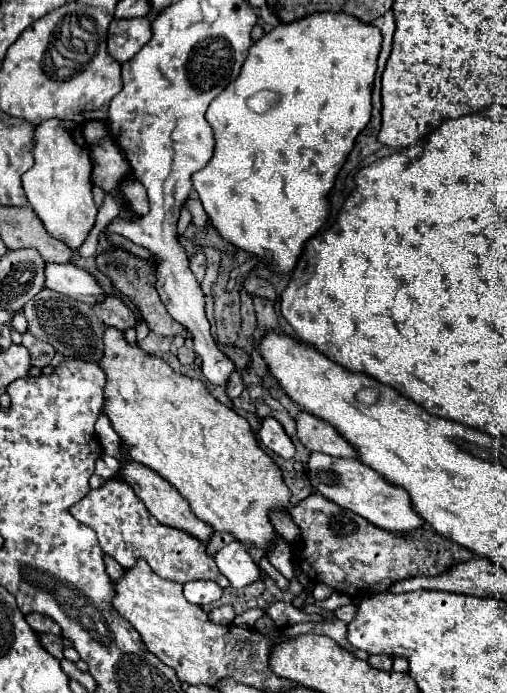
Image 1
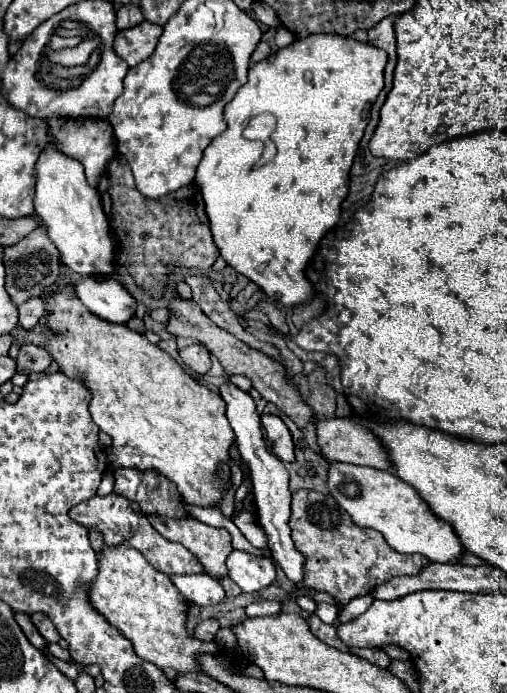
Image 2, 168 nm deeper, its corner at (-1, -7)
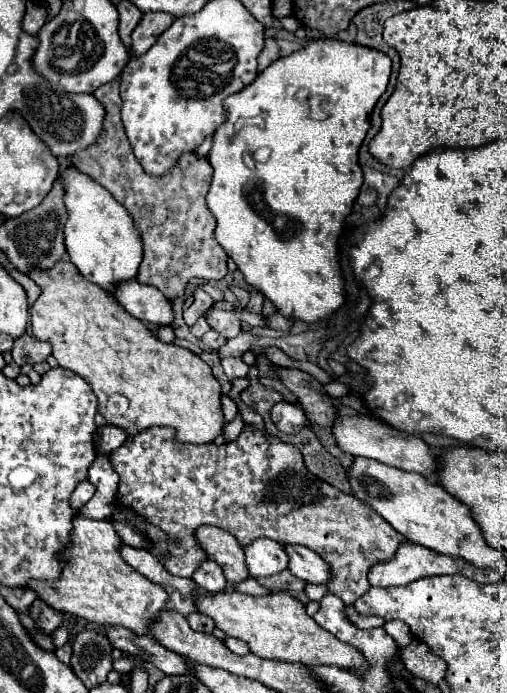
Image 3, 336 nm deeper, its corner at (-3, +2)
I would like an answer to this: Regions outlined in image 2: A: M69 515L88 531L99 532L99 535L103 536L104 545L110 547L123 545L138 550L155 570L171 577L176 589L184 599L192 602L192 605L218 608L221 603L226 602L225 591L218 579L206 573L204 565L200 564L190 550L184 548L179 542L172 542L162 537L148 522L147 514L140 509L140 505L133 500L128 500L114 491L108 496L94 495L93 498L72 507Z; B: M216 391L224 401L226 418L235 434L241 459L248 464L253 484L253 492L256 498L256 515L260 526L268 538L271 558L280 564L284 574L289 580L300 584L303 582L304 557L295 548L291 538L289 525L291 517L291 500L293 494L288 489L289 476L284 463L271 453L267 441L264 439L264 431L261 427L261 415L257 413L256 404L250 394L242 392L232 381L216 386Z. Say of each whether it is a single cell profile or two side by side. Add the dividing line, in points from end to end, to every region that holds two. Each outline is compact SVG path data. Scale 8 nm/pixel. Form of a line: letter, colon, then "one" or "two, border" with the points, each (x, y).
A: two, border (206, 573), (173, 575), (171, 577)
B: one

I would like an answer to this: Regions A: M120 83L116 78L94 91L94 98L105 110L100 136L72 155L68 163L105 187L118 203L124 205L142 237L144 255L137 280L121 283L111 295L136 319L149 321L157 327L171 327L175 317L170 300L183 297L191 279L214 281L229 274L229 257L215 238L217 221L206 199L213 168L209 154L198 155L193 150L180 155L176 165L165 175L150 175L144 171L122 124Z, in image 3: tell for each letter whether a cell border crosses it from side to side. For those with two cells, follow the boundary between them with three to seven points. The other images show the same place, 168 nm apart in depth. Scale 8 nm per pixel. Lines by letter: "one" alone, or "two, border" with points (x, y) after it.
A: two, border (137, 281), (155, 286), (169, 300)

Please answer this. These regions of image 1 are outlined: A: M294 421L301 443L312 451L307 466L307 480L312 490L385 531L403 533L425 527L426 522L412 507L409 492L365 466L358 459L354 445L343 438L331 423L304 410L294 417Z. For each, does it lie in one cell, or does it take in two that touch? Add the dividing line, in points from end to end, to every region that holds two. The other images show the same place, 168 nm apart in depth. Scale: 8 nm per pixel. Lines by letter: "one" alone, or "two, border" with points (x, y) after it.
A: two, border (312, 452), (317, 451), (336, 456), (357, 458)

